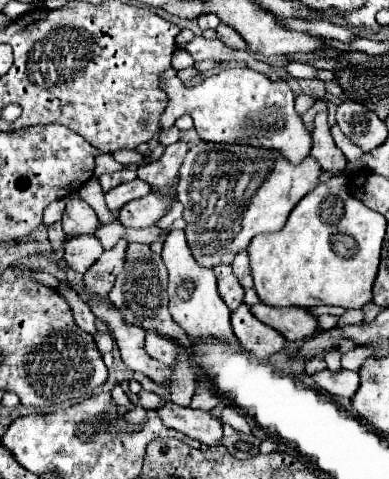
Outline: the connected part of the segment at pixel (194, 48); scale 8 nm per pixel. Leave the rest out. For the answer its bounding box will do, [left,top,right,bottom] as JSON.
[184,36,280,80]

